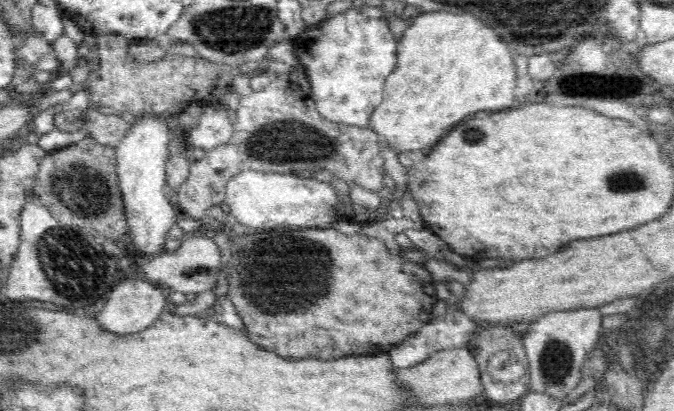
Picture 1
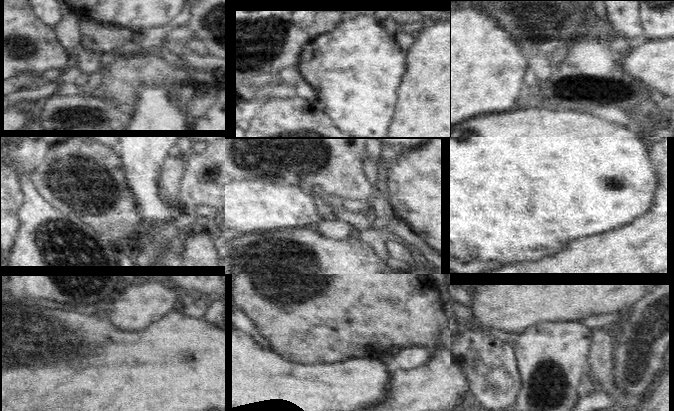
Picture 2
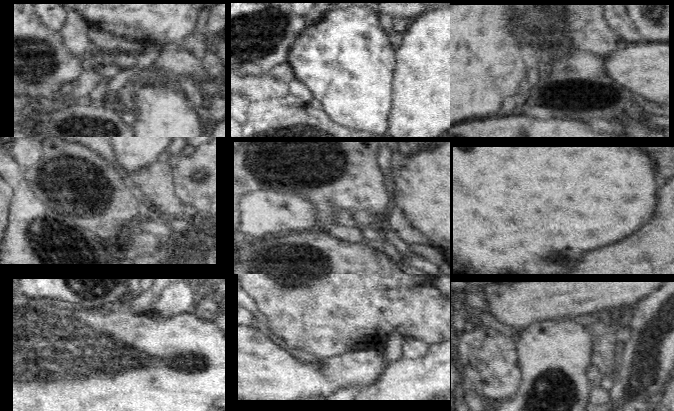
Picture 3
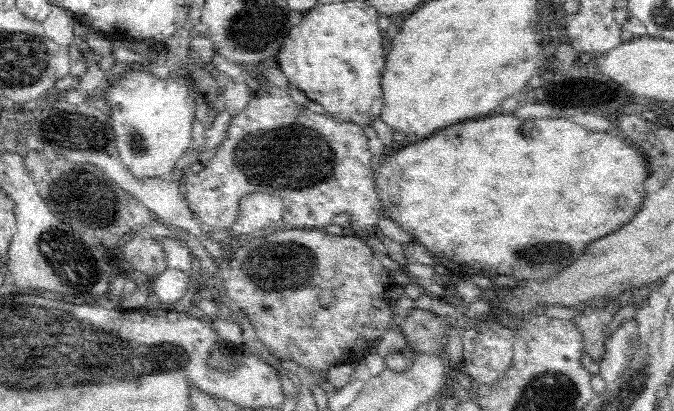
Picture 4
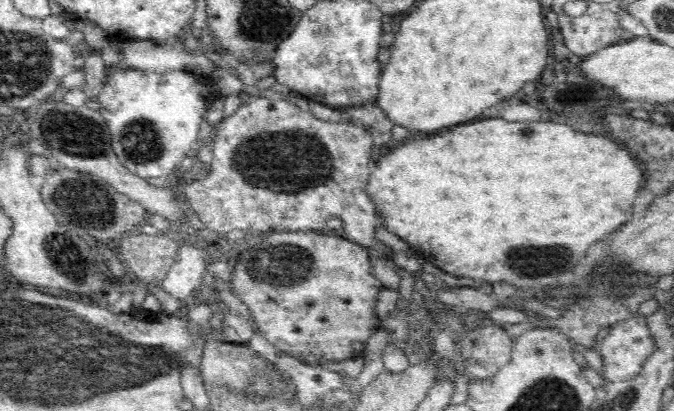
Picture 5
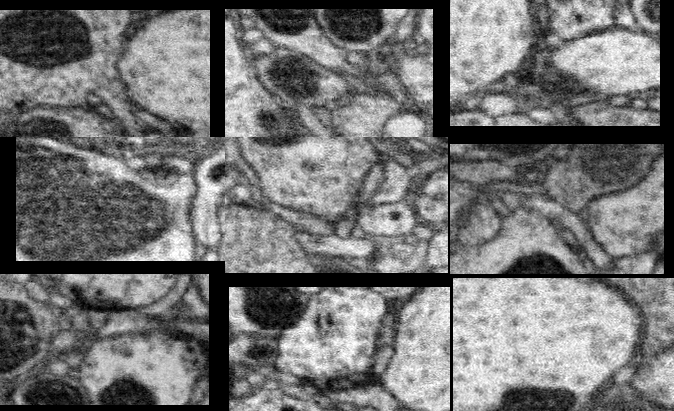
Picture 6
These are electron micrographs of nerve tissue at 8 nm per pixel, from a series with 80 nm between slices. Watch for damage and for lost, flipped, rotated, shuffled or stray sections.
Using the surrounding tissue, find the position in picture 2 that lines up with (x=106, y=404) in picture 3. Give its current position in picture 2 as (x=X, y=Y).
(x=96, y=400)

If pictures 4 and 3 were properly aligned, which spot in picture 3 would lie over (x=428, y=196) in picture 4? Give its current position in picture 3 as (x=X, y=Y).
(x=436, y=201)

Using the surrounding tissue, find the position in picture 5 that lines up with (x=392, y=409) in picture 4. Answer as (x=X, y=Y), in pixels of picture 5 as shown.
(x=392, y=409)

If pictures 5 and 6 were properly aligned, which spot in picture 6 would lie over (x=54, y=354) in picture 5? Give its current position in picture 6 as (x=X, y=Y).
(x=70, y=203)

